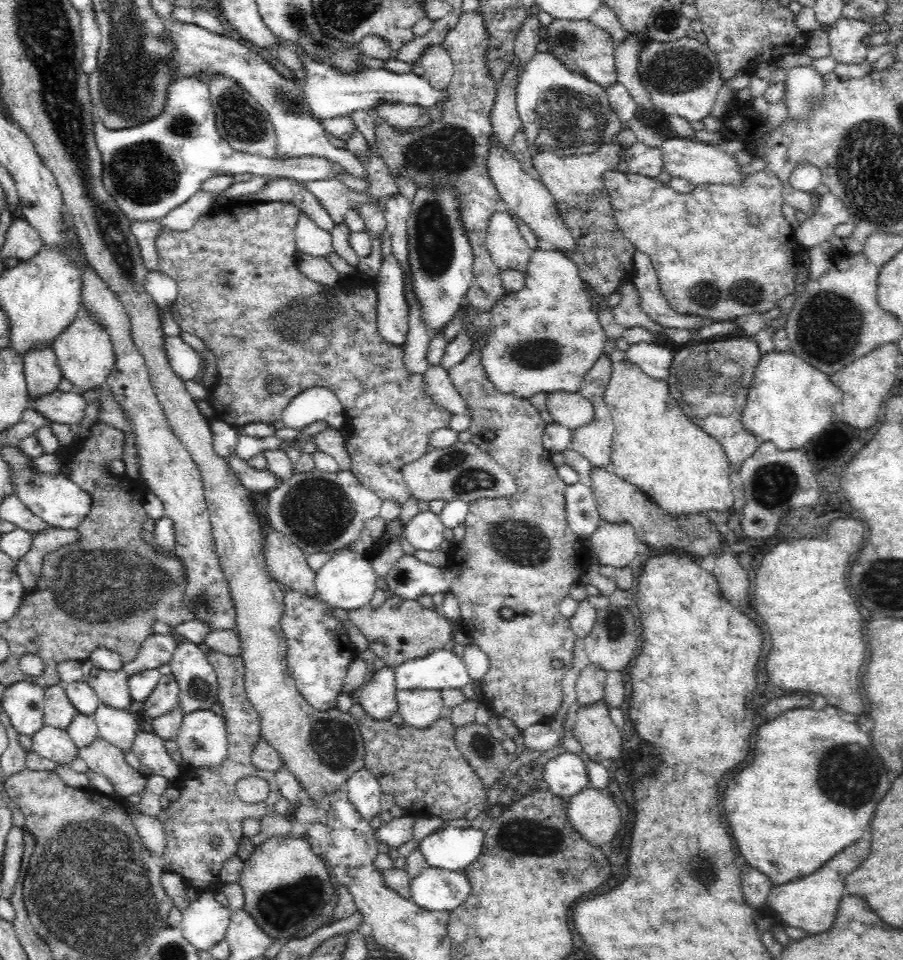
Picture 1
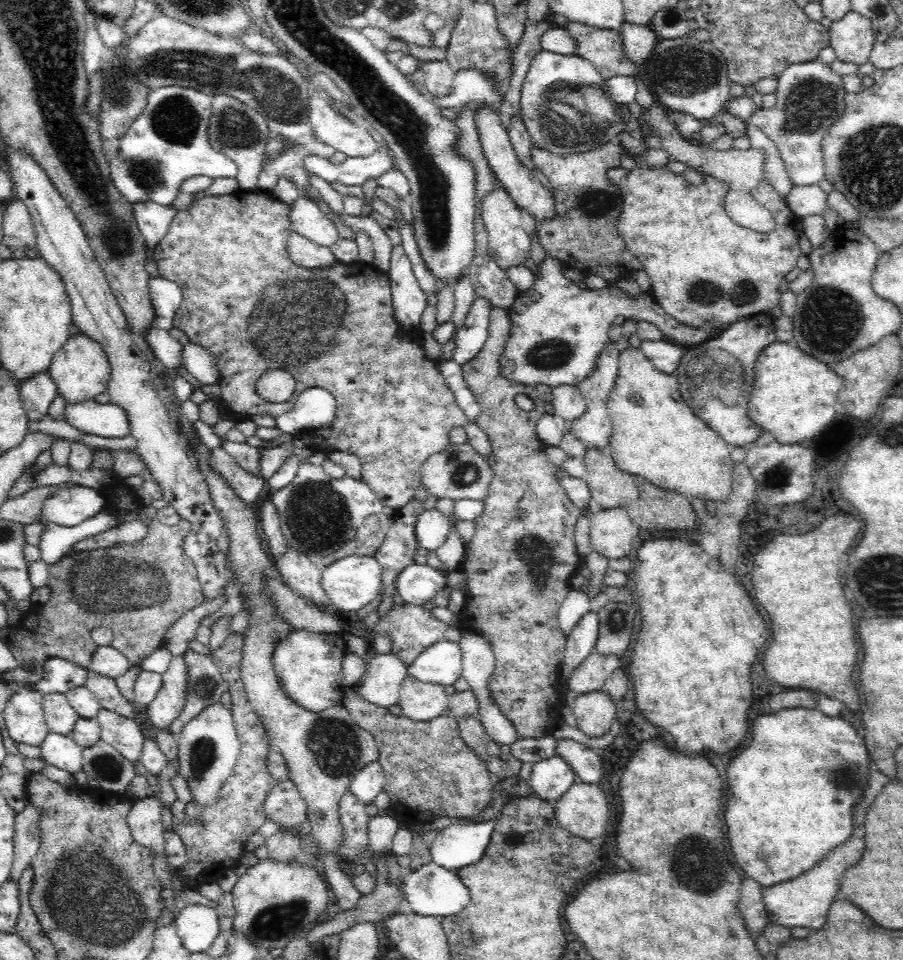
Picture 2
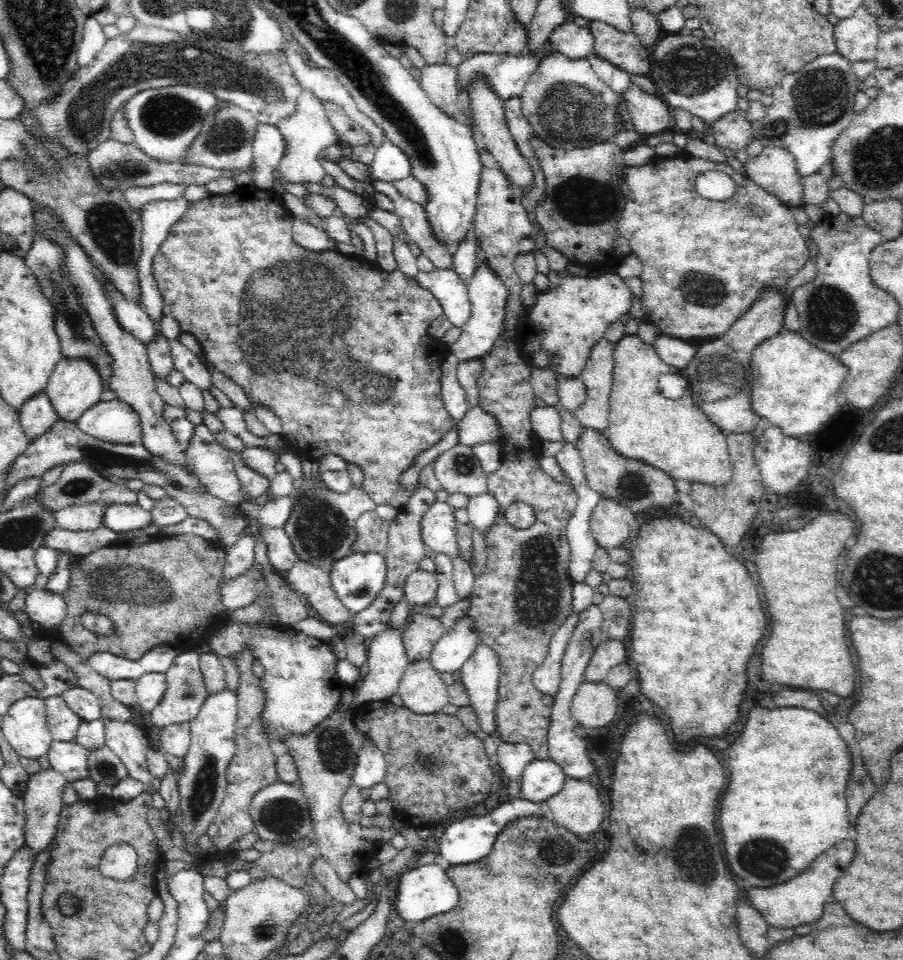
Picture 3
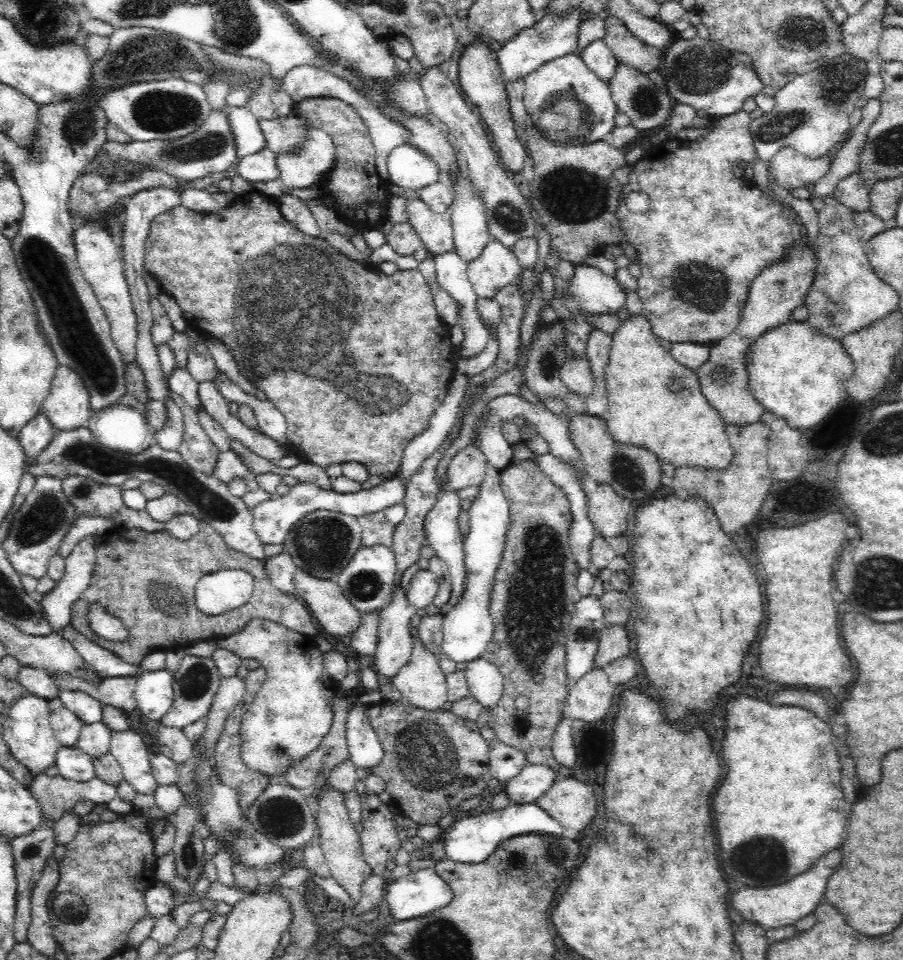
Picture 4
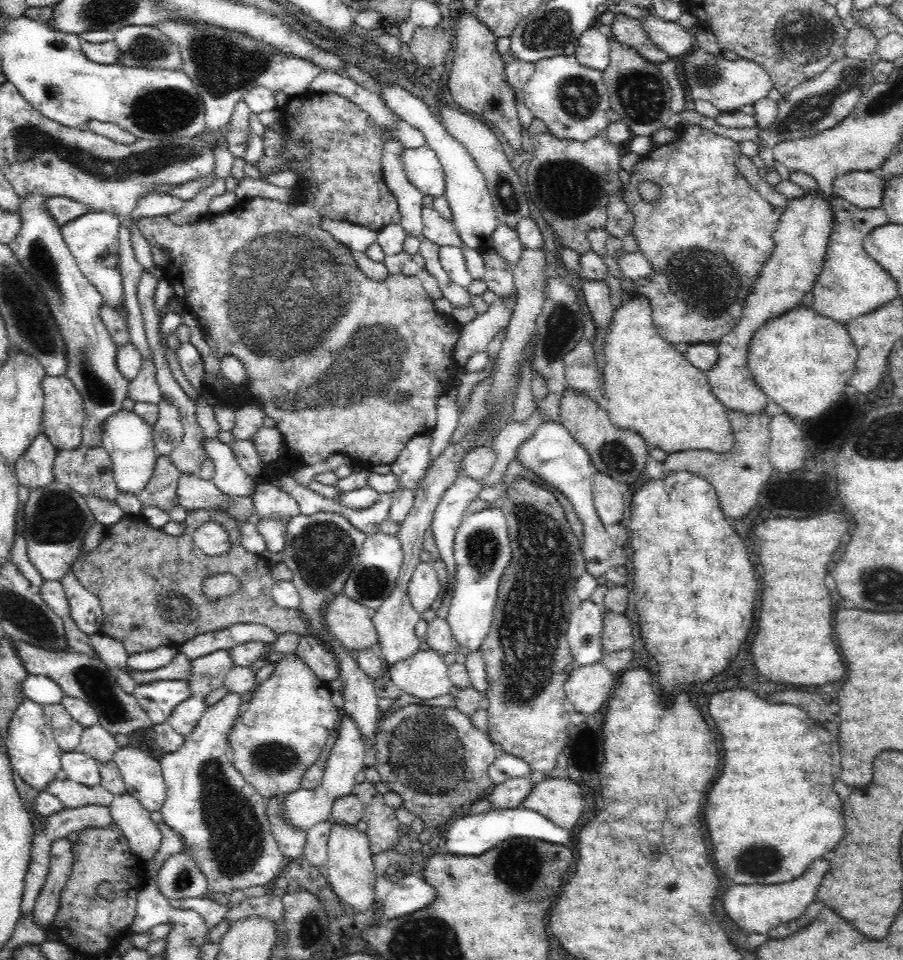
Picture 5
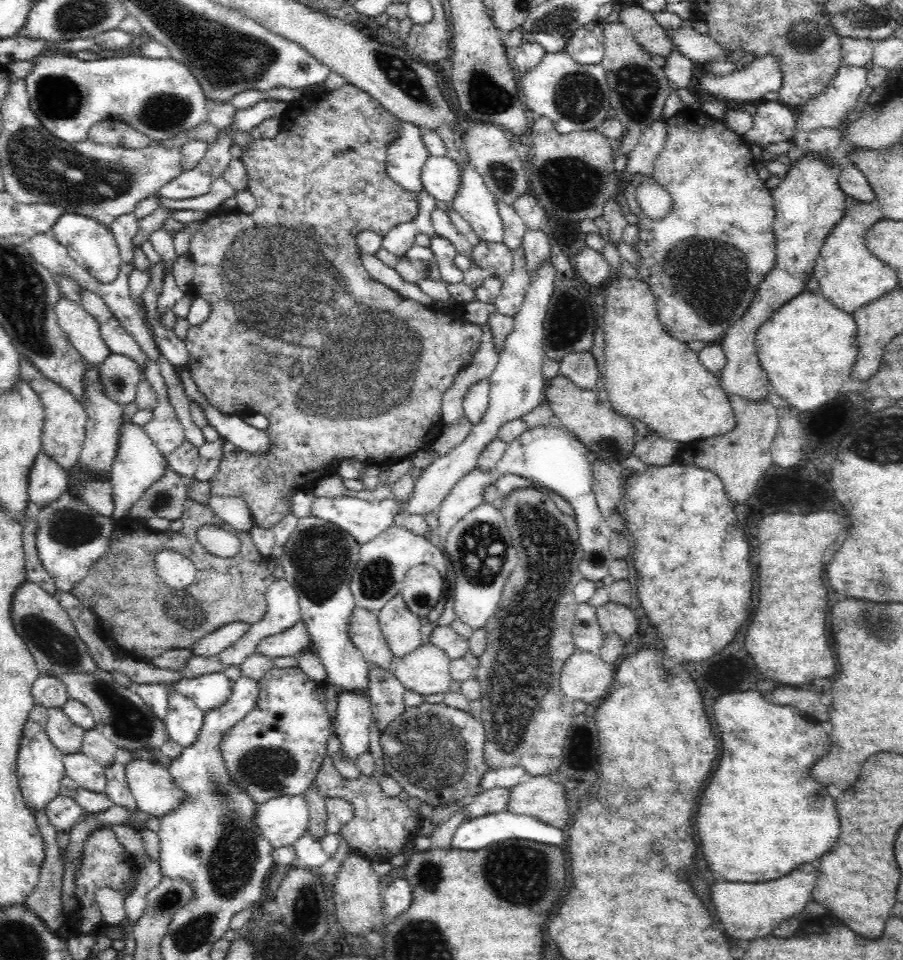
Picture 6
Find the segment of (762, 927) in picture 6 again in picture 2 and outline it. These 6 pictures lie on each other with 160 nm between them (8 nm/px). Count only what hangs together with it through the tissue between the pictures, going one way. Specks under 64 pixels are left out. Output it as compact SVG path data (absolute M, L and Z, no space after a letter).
M850 836L840 844L840 848L834 848L820 864L807 870L796 878L775 884L772 887L763 887L762 902L768 912L769 920L774 924L785 926L786 928L796 928L796 926L806 926L806 928L822 928L828 916L828 908L834 902L838 894L838 878L854 864L858 864L860 856L864 852L864 840Z

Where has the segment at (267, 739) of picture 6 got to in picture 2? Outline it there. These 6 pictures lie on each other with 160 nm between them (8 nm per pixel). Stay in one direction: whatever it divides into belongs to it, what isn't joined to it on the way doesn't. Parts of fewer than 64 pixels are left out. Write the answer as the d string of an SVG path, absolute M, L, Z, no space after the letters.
M296 629L284 640L276 642L272 652L272 669L276 672L284 693L296 705L310 712L322 713L343 702L341 682L344 675L341 663L346 654L346 645L341 634Z

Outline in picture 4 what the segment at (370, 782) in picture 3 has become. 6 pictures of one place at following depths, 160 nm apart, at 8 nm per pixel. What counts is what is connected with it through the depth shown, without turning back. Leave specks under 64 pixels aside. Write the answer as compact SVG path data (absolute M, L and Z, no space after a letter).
M354 704L348 713L346 721L346 738L349 750L349 760L356 768L372 768L382 760L383 748L377 732L366 719L368 706Z

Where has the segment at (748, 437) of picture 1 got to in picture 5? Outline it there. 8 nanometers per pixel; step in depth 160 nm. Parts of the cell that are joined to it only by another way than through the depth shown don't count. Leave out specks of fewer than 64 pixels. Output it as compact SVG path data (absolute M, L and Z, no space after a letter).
M817 186L816 190L804 190L800 198L786 198L779 224L776 224L773 233L774 250L747 296L740 320L714 344L719 357L712 370L705 373L713 394L727 410L752 415L763 412L768 404L769 396L757 386L748 365L749 343L766 320L778 318L780 314L796 308L806 301L807 293L813 290L824 264L830 233L833 231L833 197L823 196Z

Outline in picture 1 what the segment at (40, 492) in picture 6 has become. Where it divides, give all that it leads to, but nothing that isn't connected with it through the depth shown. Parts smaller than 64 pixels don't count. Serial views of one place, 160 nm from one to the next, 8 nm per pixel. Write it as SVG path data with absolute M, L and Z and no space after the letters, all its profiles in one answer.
M36 348L23 358L23 372L27 381L29 404L58 390L63 378L55 352L50 348Z

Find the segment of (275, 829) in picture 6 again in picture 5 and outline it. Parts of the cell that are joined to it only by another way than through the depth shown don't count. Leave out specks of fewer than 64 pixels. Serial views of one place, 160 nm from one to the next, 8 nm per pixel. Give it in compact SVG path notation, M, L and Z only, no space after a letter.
M343 711L340 714L339 722L336 726L338 733L336 742L331 750L326 768L323 770L324 778L315 789L300 787L294 792L284 795L284 800L280 804L280 817L295 829L306 832L316 824L322 823L322 820L329 818L334 800L342 796L350 795L352 786L356 784L356 774L365 767L364 757L366 756L366 740L361 738L357 724L353 722L351 716Z

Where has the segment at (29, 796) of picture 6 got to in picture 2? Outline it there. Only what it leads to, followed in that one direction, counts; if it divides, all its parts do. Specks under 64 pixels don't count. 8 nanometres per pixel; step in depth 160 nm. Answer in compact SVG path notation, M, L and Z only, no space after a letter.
M17 690L6 703L3 714L6 730L16 744L40 746L48 734L42 693Z

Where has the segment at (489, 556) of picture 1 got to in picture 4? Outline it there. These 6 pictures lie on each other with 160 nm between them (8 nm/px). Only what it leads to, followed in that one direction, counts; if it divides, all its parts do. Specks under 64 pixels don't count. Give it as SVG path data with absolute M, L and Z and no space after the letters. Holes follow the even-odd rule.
M532 462L512 464L502 470L502 491L509 504L509 527L505 536L505 547L495 572L491 588L489 614L493 618L493 637L481 656L498 667L502 674L503 690L500 700L493 706L487 721L502 744L524 753L526 762L559 768L552 752L552 737L567 714L566 643L569 635L571 614L576 603L583 597L577 589L580 568L570 548L569 528L572 522L568 499L540 469ZM542 675L542 682L534 682L534 676ZM524 696L530 700L530 712L524 717L516 714L516 700Z

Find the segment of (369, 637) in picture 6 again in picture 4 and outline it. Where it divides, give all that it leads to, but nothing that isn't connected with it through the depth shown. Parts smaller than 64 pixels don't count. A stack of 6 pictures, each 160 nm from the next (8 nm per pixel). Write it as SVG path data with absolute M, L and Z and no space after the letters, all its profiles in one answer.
M297 569L293 576L293 583L297 590L298 597L303 603L308 604L308 608L312 610L314 618L318 620L322 627L322 634L328 638L333 637L336 644L340 644L340 640L346 636L352 636L360 626L363 612L357 610L355 606L344 596L342 589L337 585L336 580L318 579L308 575L302 569Z

